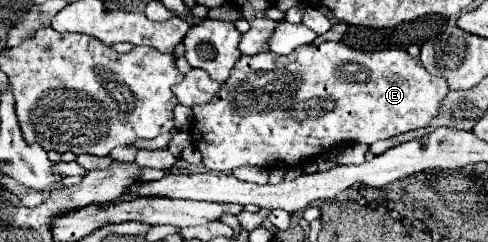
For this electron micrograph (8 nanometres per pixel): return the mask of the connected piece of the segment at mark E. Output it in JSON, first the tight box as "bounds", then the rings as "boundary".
{"bounds":[191,43,449,173],"boundary":[[[321,43],[317,45],[303,45],[299,49],[295,49],[289,55],[275,55],[275,53],[259,53],[253,57],[241,57],[239,59],[239,67],[233,71],[233,77],[229,77],[229,81],[221,87],[221,91],[205,105],[195,105],[193,107],[193,129],[191,129],[191,137],[195,147],[201,153],[201,163],[205,169],[213,171],[213,173],[225,173],[225,171],[233,171],[235,167],[245,167],[245,165],[257,165],[257,167],[289,167],[289,165],[299,165],[305,163],[305,159],[313,159],[319,157],[323,153],[327,153],[329,149],[337,147],[337,145],[345,145],[345,143],[365,143],[365,145],[373,145],[379,139],[389,139],[393,135],[399,133],[407,133],[419,127],[427,127],[429,121],[437,115],[439,111],[439,101],[447,95],[449,87],[445,77],[435,77],[431,73],[427,73],[421,65],[421,61],[413,59],[405,49],[387,49],[387,51],[375,51],[375,53],[365,53],[365,51],[357,51],[351,49],[343,43]]]}

